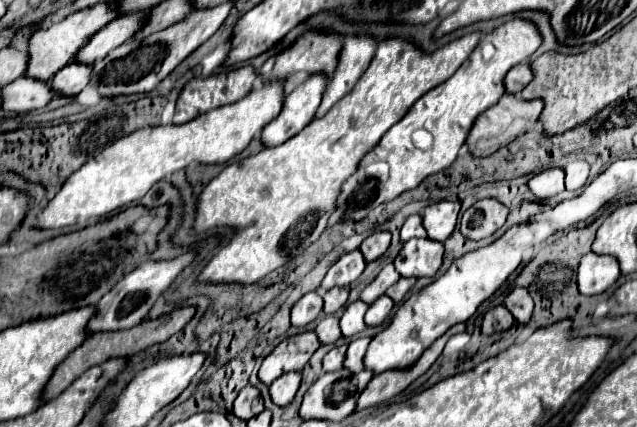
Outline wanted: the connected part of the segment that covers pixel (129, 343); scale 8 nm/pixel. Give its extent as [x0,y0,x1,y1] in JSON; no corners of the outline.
[43,307,195,401]

